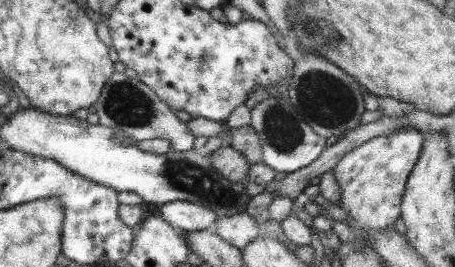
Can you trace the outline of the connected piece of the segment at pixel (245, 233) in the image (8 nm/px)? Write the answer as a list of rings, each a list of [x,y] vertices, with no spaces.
[[[246,212],[218,217],[212,231],[217,232],[225,242],[240,250],[245,249],[249,242],[253,242],[261,234],[255,218]]]

